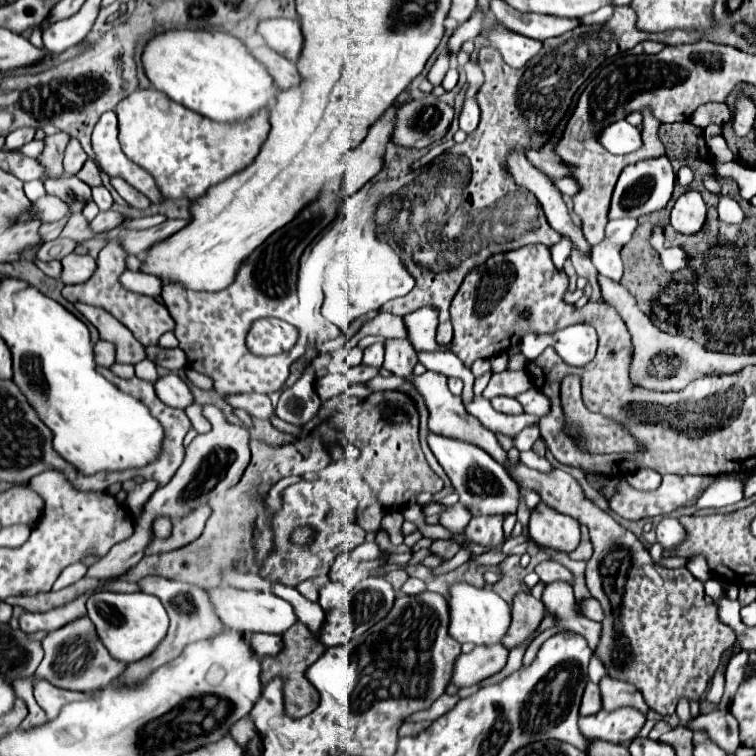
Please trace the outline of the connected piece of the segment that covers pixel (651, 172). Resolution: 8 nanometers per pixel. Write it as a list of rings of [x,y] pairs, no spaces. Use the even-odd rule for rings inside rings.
[[[665,156],[627,166],[615,184],[611,206],[609,206],[609,220],[639,218],[639,216],[663,210],[667,206],[667,202],[671,200],[673,184],[675,184],[675,172],[669,166],[669,160]]]

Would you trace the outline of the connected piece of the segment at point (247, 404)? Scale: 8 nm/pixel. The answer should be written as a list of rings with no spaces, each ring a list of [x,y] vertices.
[[[239,394],[239,396],[225,396],[227,402],[233,408],[243,408],[247,414],[251,414],[253,418],[261,418],[261,420],[269,420],[273,418],[273,406],[267,394]]]

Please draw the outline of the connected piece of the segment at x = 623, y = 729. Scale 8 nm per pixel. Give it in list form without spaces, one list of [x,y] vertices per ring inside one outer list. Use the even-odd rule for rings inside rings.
[[[621,706],[613,712],[597,712],[593,716],[579,718],[579,728],[583,736],[609,740],[613,744],[627,744],[639,734],[647,716],[633,706]]]

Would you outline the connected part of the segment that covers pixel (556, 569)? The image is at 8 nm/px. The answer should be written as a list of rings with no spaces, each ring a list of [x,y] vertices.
[[[551,560],[539,564],[535,572],[541,578],[541,582],[545,582],[545,584],[551,584],[553,580],[569,580],[569,584],[575,584],[573,574],[565,566],[561,566],[557,562],[551,562]]]

